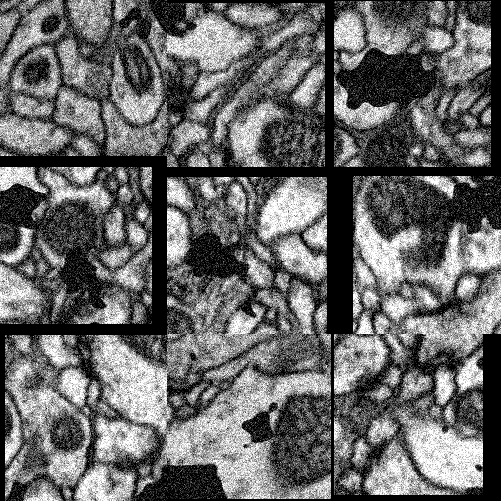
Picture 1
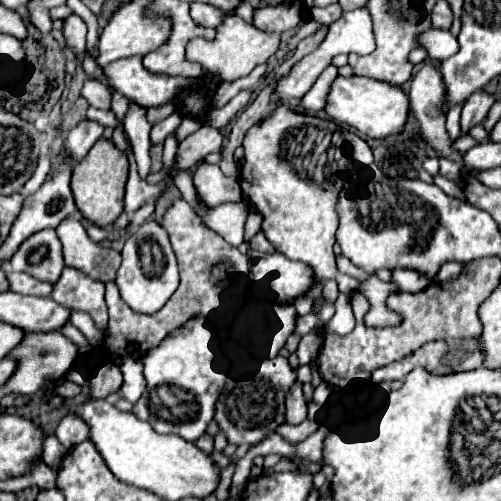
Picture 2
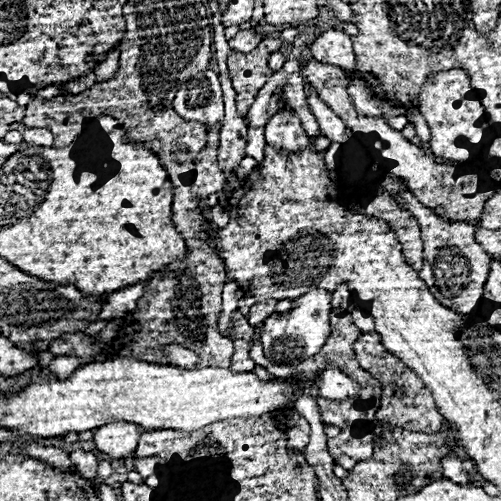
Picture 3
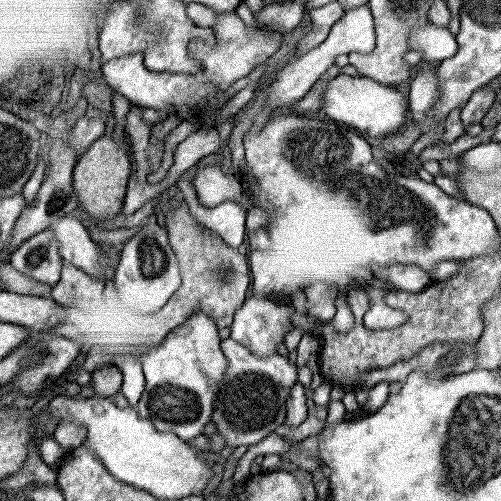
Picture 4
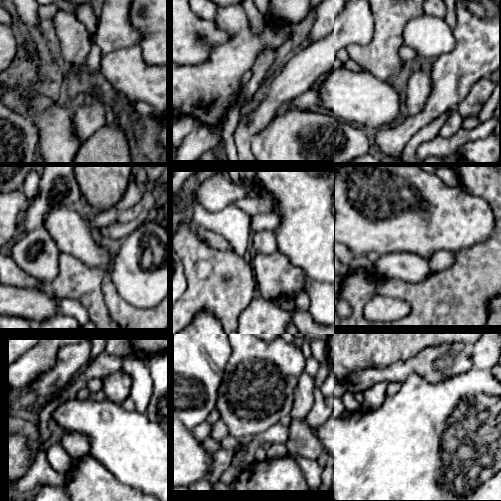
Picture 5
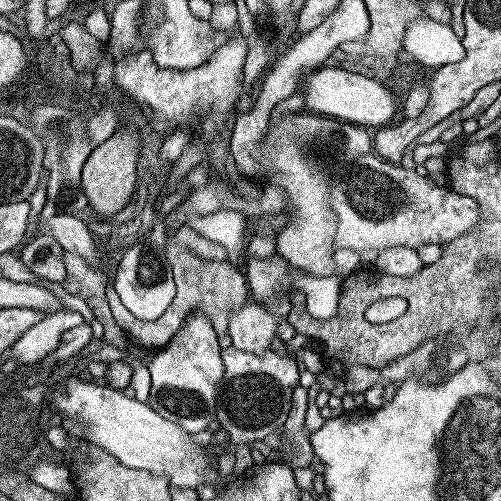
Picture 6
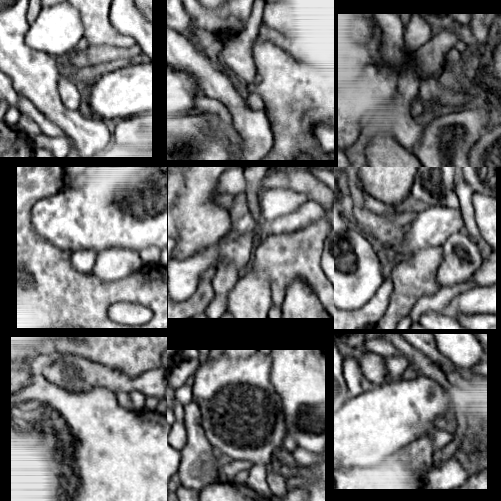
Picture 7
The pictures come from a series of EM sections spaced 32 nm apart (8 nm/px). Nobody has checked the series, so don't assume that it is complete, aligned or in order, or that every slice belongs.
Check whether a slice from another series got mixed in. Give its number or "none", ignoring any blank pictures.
3

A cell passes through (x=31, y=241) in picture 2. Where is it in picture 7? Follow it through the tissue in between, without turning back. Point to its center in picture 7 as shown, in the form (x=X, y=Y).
(x=461, y=260)

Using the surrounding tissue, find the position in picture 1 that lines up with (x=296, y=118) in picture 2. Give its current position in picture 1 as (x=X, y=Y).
(x=281, y=115)

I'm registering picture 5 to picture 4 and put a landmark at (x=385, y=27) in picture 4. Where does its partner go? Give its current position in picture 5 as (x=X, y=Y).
(x=383, y=21)

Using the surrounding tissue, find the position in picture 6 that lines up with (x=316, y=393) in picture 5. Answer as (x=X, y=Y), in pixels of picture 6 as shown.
(x=309, y=404)

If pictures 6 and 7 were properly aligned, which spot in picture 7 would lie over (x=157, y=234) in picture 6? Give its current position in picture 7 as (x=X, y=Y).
(x=335, y=219)

